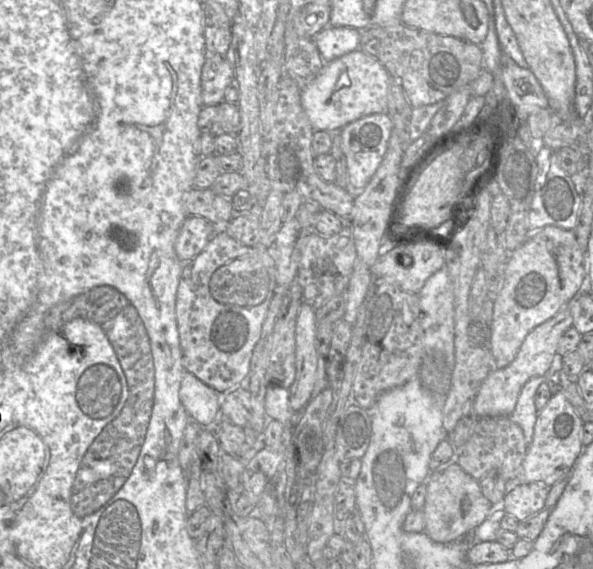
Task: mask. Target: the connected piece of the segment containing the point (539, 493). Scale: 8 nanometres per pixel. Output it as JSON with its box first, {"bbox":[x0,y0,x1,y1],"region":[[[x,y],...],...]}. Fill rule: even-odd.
{"bbox":[502,482,549,522],"region":[[[538,482],[523,483],[508,488],[502,508],[520,522],[545,508],[549,488],[546,484]]]}

